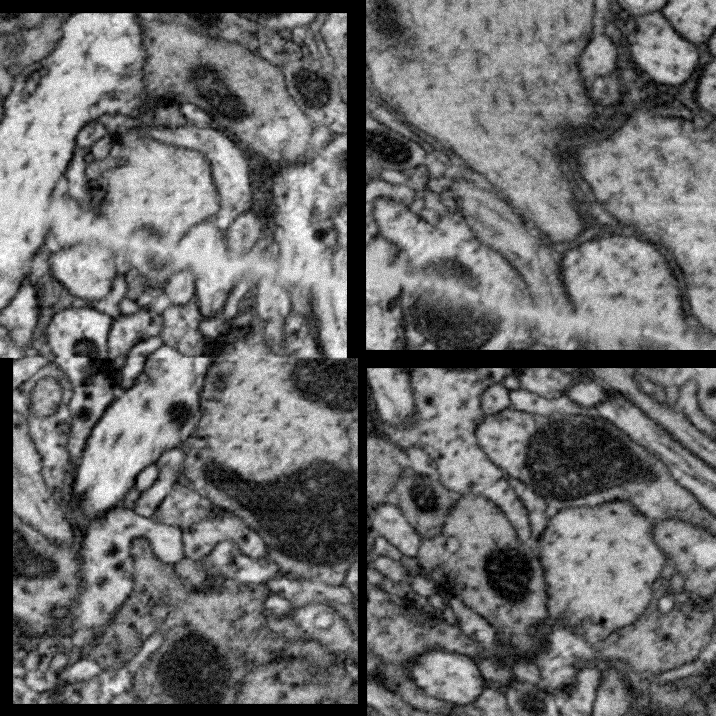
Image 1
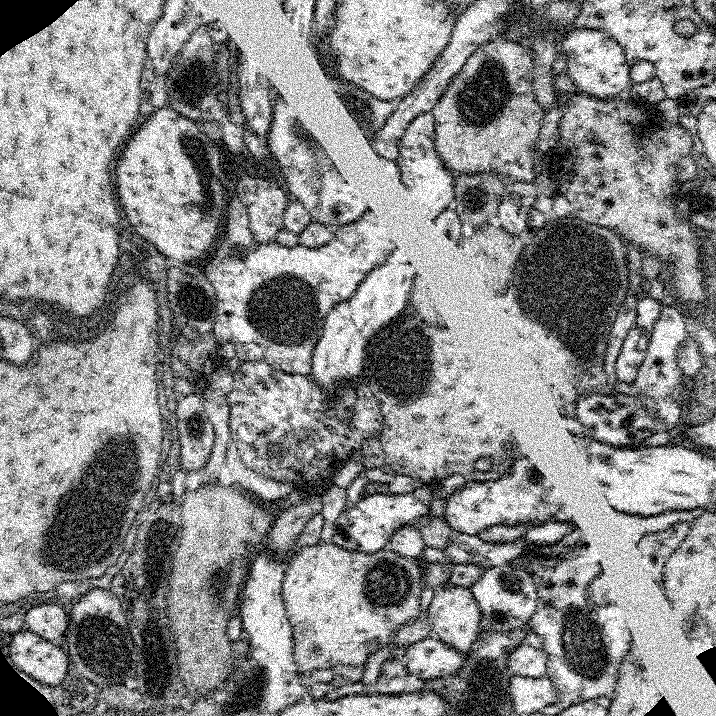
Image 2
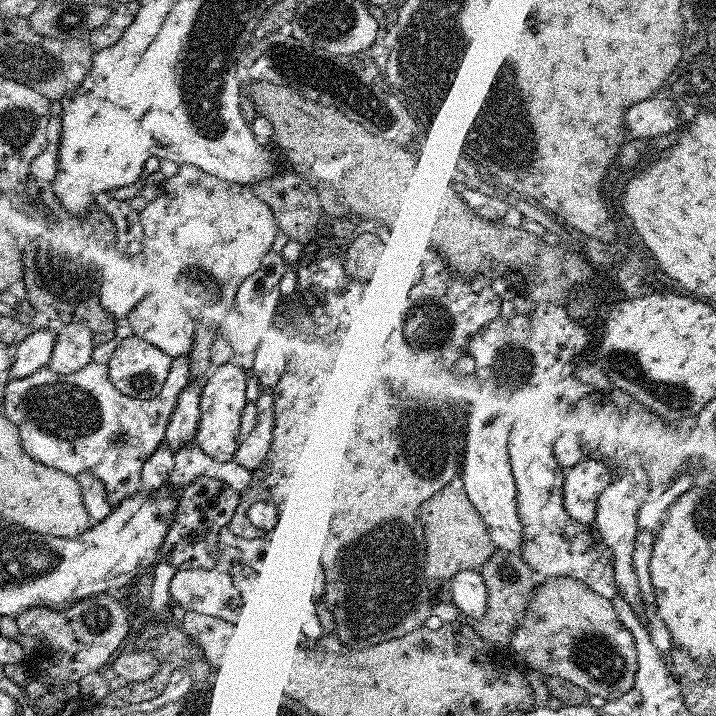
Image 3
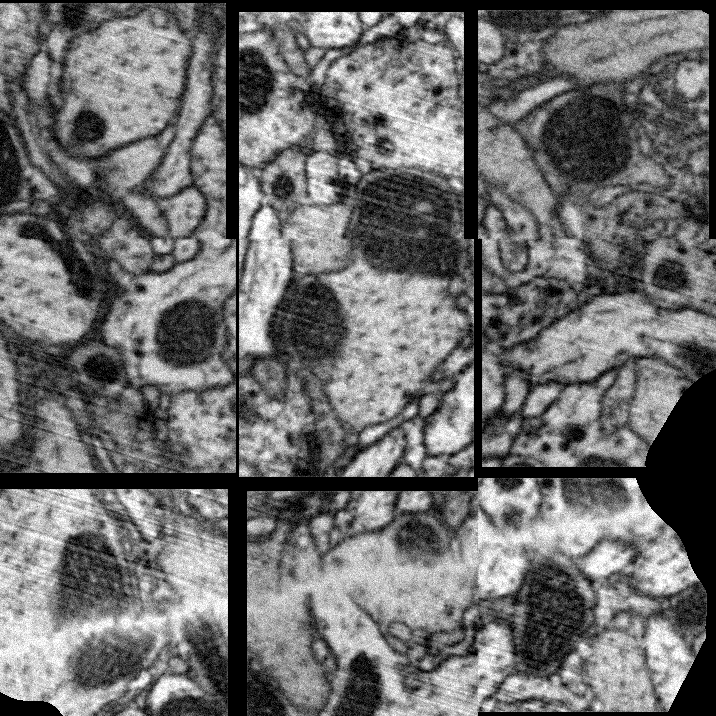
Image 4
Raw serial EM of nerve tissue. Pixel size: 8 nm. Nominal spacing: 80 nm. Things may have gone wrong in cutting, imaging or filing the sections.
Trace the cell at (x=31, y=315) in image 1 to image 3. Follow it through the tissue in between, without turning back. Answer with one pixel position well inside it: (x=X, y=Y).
(x=73, y=350)

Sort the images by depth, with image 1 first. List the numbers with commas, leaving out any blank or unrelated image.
1, 2, 4, 3

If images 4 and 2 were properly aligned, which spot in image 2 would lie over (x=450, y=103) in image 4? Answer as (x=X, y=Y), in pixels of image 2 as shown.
(x=671, y=189)

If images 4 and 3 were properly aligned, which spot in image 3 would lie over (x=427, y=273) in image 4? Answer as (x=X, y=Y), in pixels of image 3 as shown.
(x=346, y=540)

